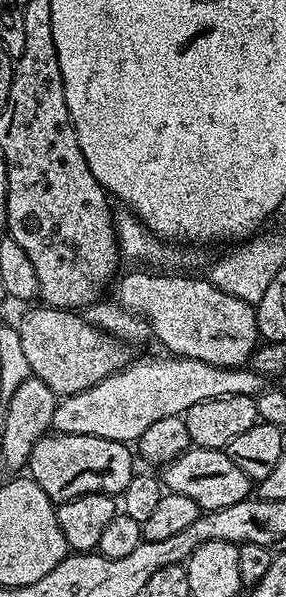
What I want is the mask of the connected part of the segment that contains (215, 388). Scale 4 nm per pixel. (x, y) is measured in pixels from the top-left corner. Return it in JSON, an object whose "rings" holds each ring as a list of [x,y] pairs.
{"rings":[[[162,355],[163,357],[147,357],[144,361],[132,360],[125,369],[118,369],[101,379],[93,387],[80,393],[68,393],[56,404],[51,420],[51,429],[65,435],[93,435],[101,439],[113,439],[124,443],[135,443],[152,423],[157,419],[178,417],[189,411],[193,403],[201,403],[205,399],[217,399],[229,395],[245,395],[255,397],[265,389],[265,378],[255,373],[250,367],[226,369],[213,363],[205,363],[188,357]]]}

